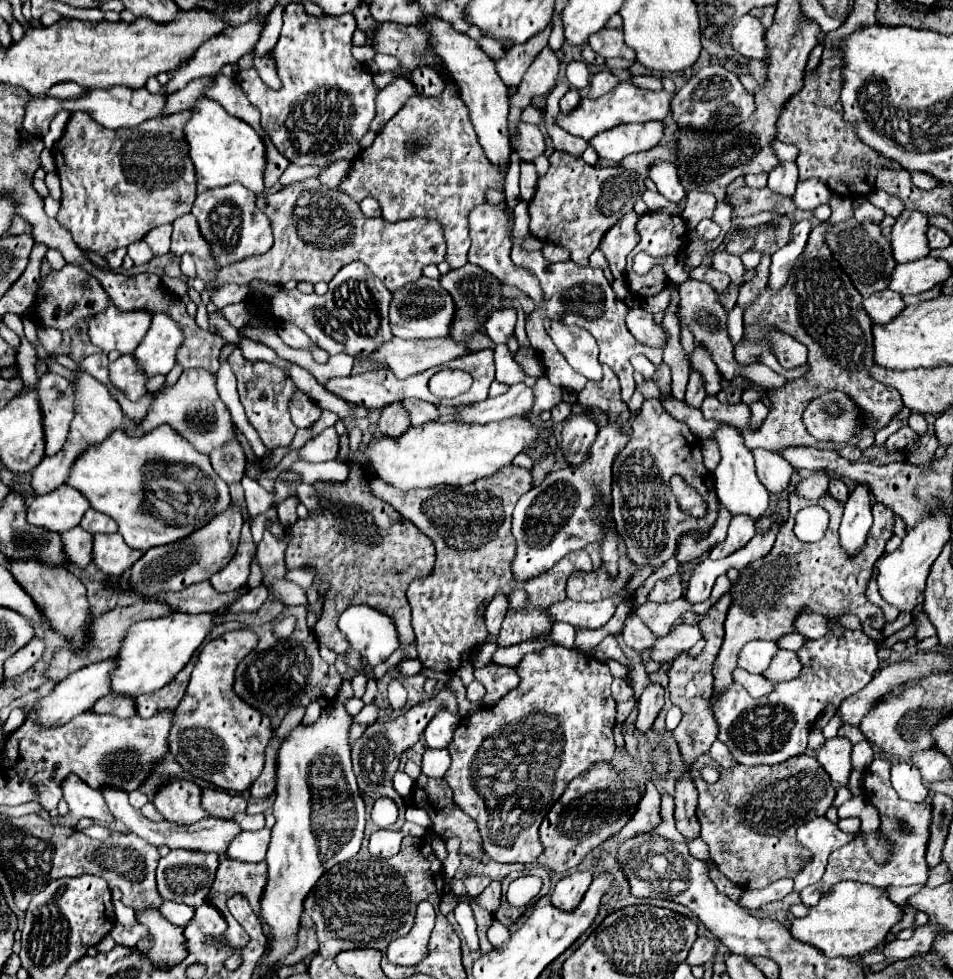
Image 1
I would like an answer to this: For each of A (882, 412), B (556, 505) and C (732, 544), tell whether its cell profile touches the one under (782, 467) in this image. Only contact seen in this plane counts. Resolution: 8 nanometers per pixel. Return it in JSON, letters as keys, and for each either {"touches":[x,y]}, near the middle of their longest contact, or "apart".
{"A":{"touches":[766,449]},"B":"apart","C":"apart"}

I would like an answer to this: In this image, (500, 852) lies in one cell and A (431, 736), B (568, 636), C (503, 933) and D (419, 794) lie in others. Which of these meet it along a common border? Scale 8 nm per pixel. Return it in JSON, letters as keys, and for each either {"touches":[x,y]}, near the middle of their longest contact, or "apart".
{"A":{"touches":[453,733]},"B":{"touches":[565,647]},"C":"apart","D":{"touches":[466,813]}}

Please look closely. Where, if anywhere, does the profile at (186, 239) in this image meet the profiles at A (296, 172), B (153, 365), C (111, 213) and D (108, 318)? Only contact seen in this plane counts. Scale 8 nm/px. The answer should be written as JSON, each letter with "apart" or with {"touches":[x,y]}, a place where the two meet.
{"A":"apart","B":"apart","C":{"touches":[180,215]},"D":"apart"}

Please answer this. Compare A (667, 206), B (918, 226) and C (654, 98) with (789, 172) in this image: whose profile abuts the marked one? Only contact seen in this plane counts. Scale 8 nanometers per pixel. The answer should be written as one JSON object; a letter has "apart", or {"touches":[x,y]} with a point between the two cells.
{"A":"apart","B":"apart","C":"apart"}

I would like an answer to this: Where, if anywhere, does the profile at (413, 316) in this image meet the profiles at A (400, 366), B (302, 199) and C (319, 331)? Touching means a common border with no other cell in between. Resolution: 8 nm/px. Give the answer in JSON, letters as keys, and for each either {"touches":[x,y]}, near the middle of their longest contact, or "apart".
{"A":{"touches":[420,338]},"B":{"touches":[406,284]},"C":{"touches":[389,315]}}

